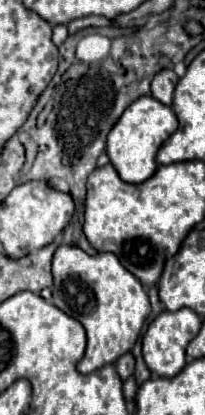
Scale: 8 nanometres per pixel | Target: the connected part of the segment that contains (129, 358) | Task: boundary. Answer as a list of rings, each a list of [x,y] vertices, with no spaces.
[[[126,352],[126,354],[122,354],[122,356],[116,360],[116,368],[118,368],[118,374],[120,374],[122,380],[126,380],[126,378],[132,376],[134,364],[136,364],[136,362],[134,362],[132,352]]]

